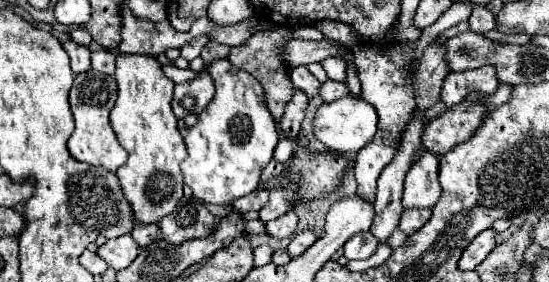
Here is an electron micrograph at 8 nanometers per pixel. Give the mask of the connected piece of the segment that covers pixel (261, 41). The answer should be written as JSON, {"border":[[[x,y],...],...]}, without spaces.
{"border":[[[310,24],[310,26],[276,26],[276,28],[270,28],[270,30],[264,30],[264,32],[256,32],[254,38],[250,38],[250,42],[246,42],[246,44],[242,44],[242,46],[234,46],[234,48],[230,50],[230,56],[228,56],[228,60],[230,60],[234,66],[238,66],[238,68],[250,72],[254,78],[258,78],[258,80],[262,82],[262,86],[264,86],[264,90],[266,90],[268,108],[270,108],[270,112],[272,112],[274,118],[284,112],[286,104],[288,104],[290,98],[296,94],[296,92],[294,92],[294,84],[292,84],[292,80],[290,80],[290,76],[288,76],[290,68],[286,66],[286,62],[284,62],[284,58],[282,58],[282,46],[284,46],[286,42],[294,40],[294,38],[302,38],[302,40],[322,40],[324,36],[322,36],[322,32],[316,30],[312,24]]]}

